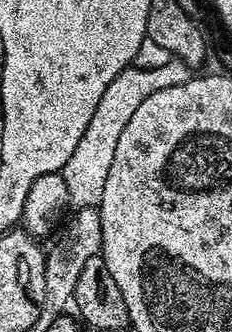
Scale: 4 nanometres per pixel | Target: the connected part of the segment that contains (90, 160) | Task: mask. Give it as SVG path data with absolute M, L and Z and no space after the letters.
M170 58L167 66L130 66L113 79L111 86L103 90L103 98L99 98L99 106L95 106L95 115L87 125L87 130L83 130L83 138L79 138L79 146L75 146L71 158L67 158L67 162L61 167L60 174L67 186L70 205L77 208L100 205L107 173L111 171L111 162L115 159L115 146L119 143L119 137L123 135L127 122L131 122L135 110L139 110L140 104L146 98L151 98L155 90L167 90L167 86L185 84L190 78L190 65Z

